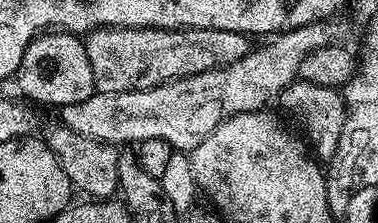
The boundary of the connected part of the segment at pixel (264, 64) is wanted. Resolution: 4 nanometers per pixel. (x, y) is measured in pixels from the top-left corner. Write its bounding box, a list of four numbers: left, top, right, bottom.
[60,19,344,154]

